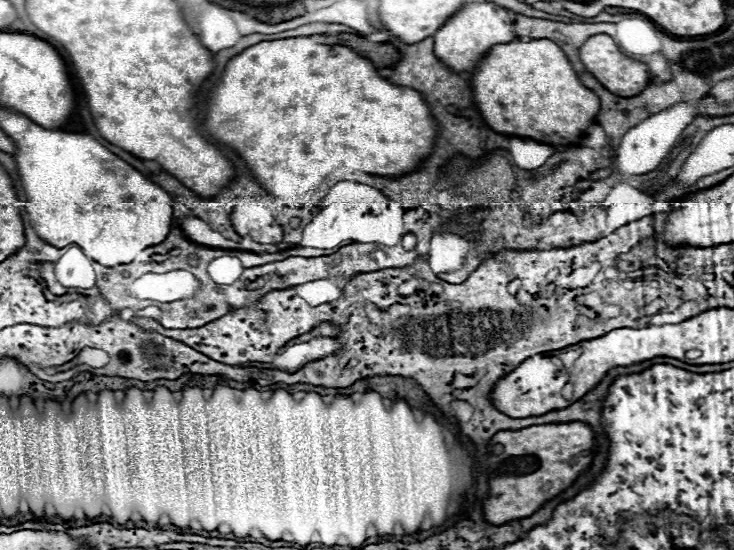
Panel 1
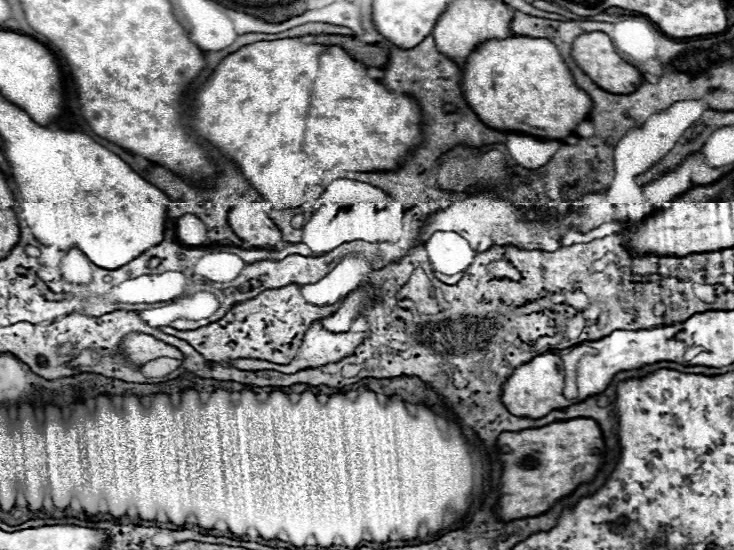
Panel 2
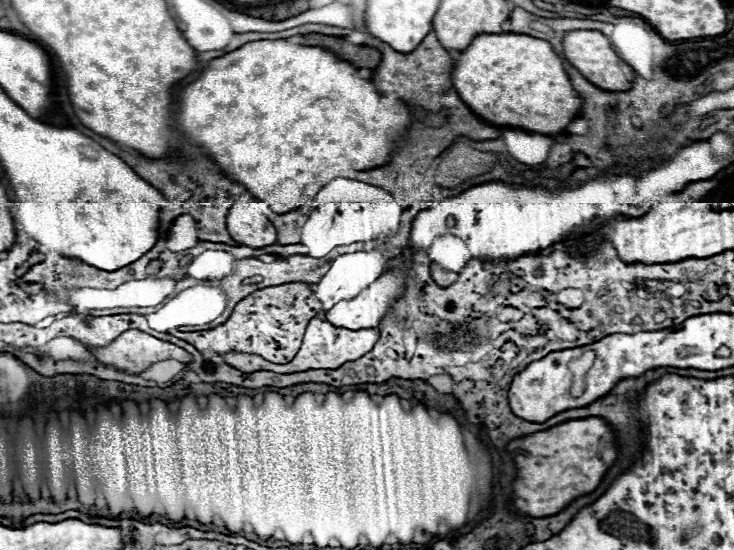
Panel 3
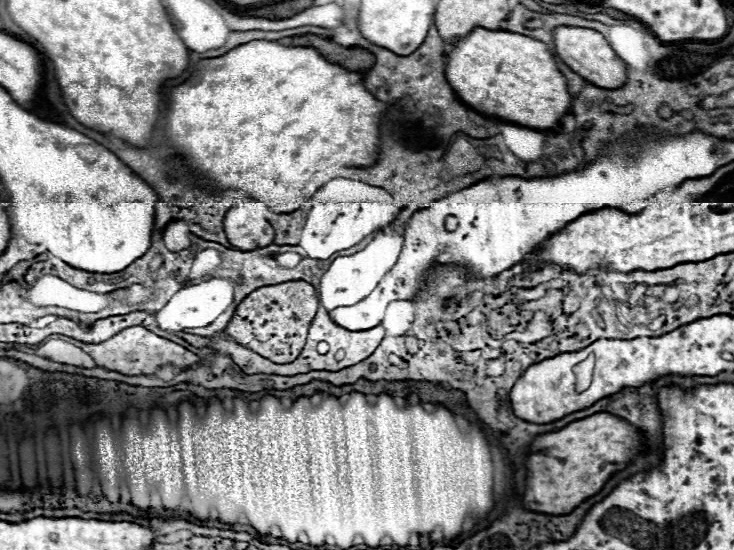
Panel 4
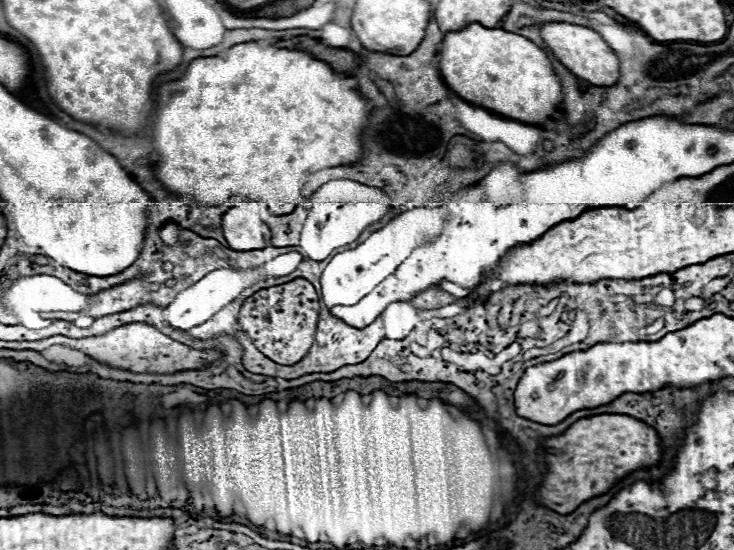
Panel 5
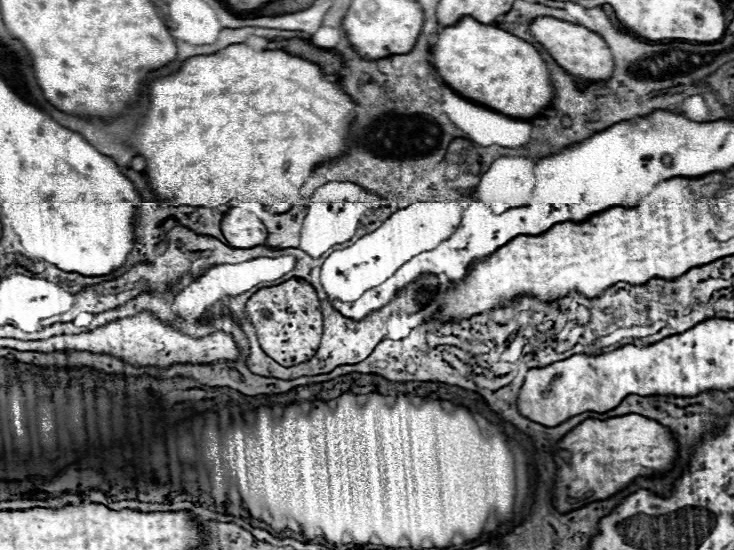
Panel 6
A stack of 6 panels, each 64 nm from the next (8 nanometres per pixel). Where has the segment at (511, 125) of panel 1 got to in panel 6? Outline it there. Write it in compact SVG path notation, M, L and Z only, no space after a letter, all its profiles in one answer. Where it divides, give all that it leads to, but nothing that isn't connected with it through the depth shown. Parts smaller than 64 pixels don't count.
M462 18L456 26L448 26L440 30L440 36L436 38L436 44L432 48L432 62L438 72L438 76L460 96L478 102L490 110L496 110L510 118L520 120L532 120L542 110L546 110L554 100L554 86L550 80L550 72L546 62L542 60L542 54L528 42L520 40L518 36L500 30L496 26L480 24L474 18Z

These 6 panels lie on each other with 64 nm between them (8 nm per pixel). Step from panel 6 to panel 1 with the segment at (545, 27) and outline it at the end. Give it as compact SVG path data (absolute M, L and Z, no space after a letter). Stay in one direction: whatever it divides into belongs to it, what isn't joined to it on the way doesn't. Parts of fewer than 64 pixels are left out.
M596 34L584 42L580 48L580 60L584 62L588 72L594 74L600 80L600 84L616 96L624 96L624 98L636 96L652 82L652 74L648 72L648 64L632 60L626 54L622 54L620 48L616 46L616 42L606 34Z

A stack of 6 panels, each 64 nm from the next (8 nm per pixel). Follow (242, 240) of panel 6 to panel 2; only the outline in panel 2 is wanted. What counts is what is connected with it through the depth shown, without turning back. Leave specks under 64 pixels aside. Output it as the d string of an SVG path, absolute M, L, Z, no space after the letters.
M242 198L228 214L228 224L234 234L256 248L276 246L282 240L282 232L270 224L268 214L256 204L248 202L250 198Z

